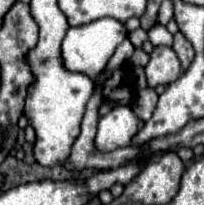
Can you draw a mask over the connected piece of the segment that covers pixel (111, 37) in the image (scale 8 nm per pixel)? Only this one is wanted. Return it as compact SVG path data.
M103 17L103 19L97 19L93 23L87 23L87 25L79 25L79 27L71 27L65 35L65 41L61 45L61 55L63 55L63 61L65 61L65 67L69 71L79 71L79 73L85 73L87 77L95 79L109 63L111 55L115 53L117 45L127 37L127 29L121 21L113 19L113 17Z

